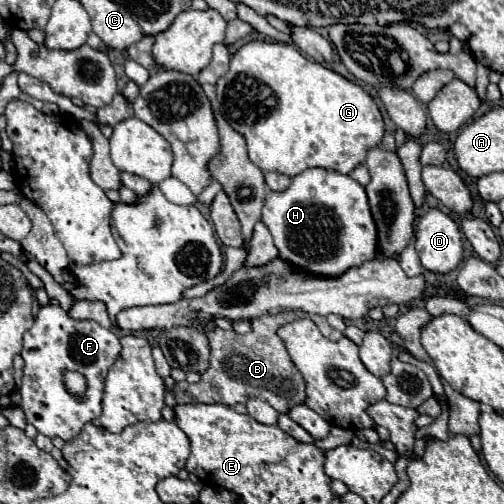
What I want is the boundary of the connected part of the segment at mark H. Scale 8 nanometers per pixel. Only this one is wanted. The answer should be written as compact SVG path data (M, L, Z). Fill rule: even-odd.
M324 168L304 170L302 174L292 178L288 190L268 192L266 204L262 208L262 222L270 228L274 236L274 244L280 250L280 258L290 260L294 266L304 268L312 274L340 276L344 274L344 270L352 266L362 266L366 260L374 260L378 256L376 226L368 210L368 198L364 188L350 176L332 170L324 170Z

